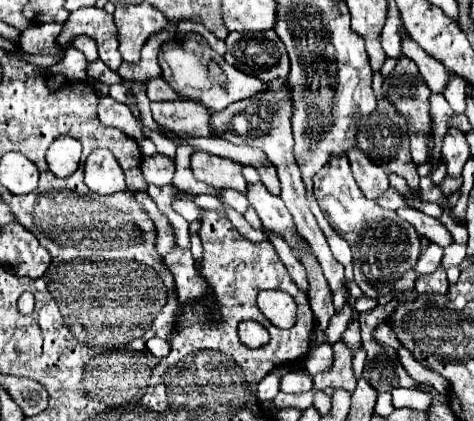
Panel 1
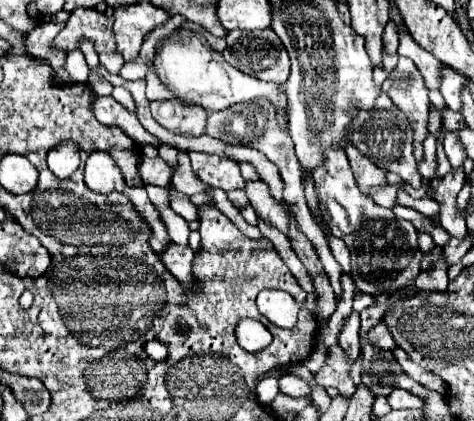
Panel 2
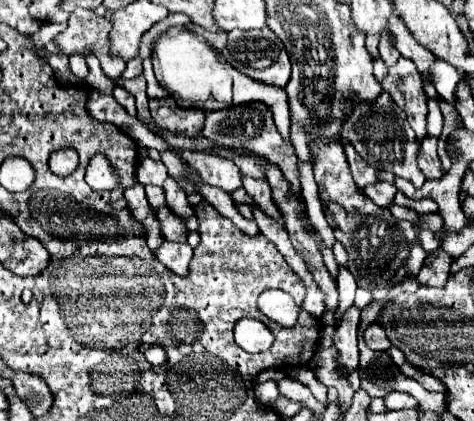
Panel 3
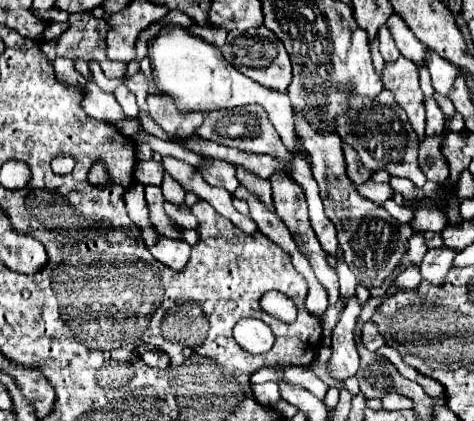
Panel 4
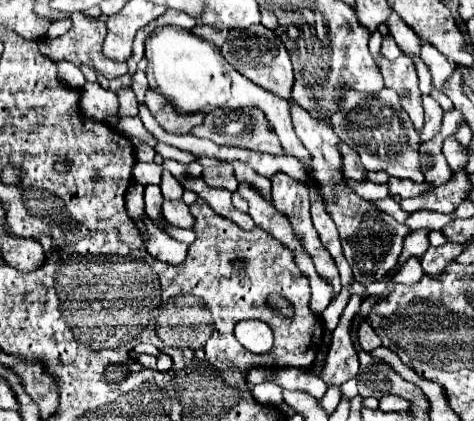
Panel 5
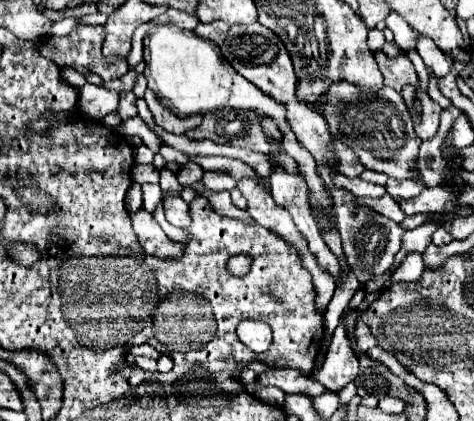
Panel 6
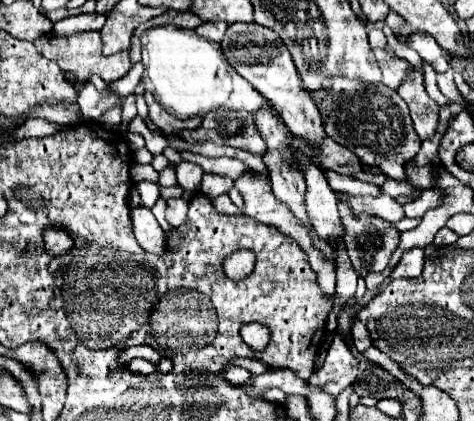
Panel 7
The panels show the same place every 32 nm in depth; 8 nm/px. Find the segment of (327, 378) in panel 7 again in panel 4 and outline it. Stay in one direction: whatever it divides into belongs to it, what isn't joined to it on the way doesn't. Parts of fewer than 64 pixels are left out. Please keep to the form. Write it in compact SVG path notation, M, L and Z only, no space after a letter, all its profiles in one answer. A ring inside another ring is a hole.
M352 298L340 314L340 322L332 332L332 356L328 362L328 374L334 380L348 380L358 372L358 350L354 342L354 328L360 316L360 302Z

